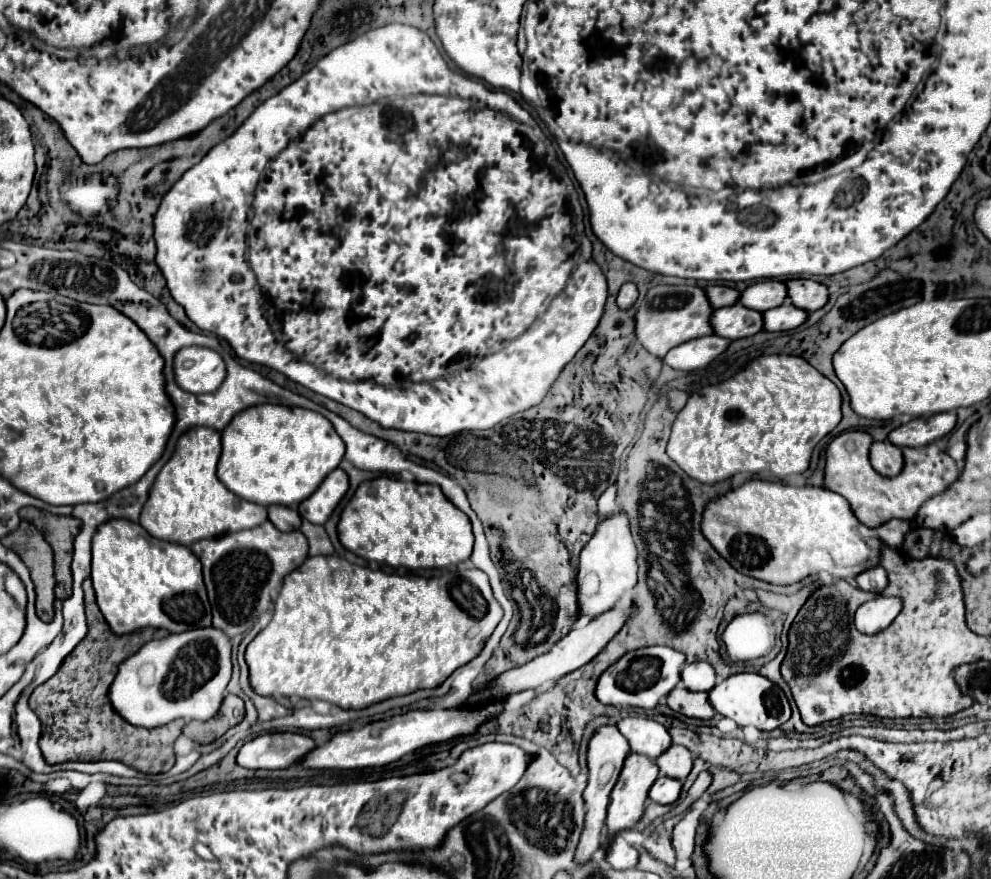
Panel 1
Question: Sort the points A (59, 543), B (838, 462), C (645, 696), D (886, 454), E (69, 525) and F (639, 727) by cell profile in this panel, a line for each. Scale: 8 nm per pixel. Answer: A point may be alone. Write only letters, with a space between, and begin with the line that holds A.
A E
B
C
D
F

